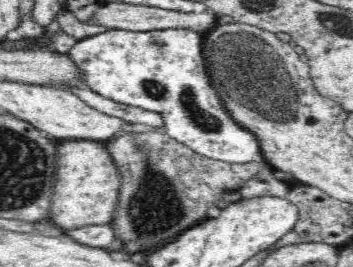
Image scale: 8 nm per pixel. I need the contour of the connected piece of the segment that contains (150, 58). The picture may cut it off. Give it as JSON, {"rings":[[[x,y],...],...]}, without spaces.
{"rings":[[[109,29],[105,32],[92,35],[90,37],[77,41],[67,52],[68,57],[77,65],[80,69],[80,80],[84,88],[91,89],[93,92],[110,98],[112,101],[121,102],[124,105],[137,106],[140,109],[151,110],[159,113],[164,120],[164,130],[167,132],[170,138],[175,141],[181,142],[184,146],[194,150],[203,157],[212,160],[215,163],[221,164],[233,164],[233,165],[245,165],[247,162],[259,162],[261,163],[264,158],[262,157],[261,148],[257,143],[257,138],[247,130],[244,130],[241,126],[230,117],[226,107],[223,106],[222,99],[218,98],[218,91],[212,85],[210,78],[207,75],[206,63],[203,62],[202,55],[202,35],[191,29],[163,29],[163,30],[150,30],[147,32],[135,32],[123,29]]]}

